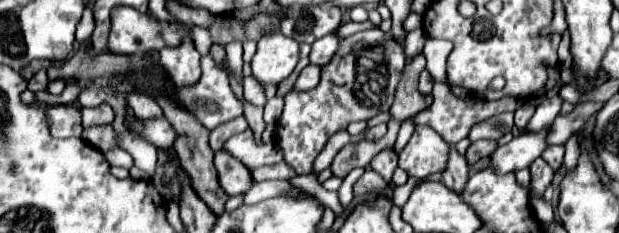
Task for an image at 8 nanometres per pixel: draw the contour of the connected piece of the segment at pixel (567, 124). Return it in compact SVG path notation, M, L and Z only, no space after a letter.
M579 103L571 113L559 113L553 127L547 131L547 145L565 145L573 133L577 133L583 123L595 115L603 103Z

